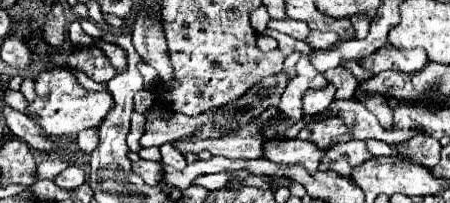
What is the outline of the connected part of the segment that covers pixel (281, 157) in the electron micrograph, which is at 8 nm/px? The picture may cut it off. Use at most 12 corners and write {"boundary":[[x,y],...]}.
{"boundary":[[348,132],[330,146],[306,140],[276,140],[264,146],[264,158],[278,164],[302,164],[316,172],[334,144],[354,140]]}

